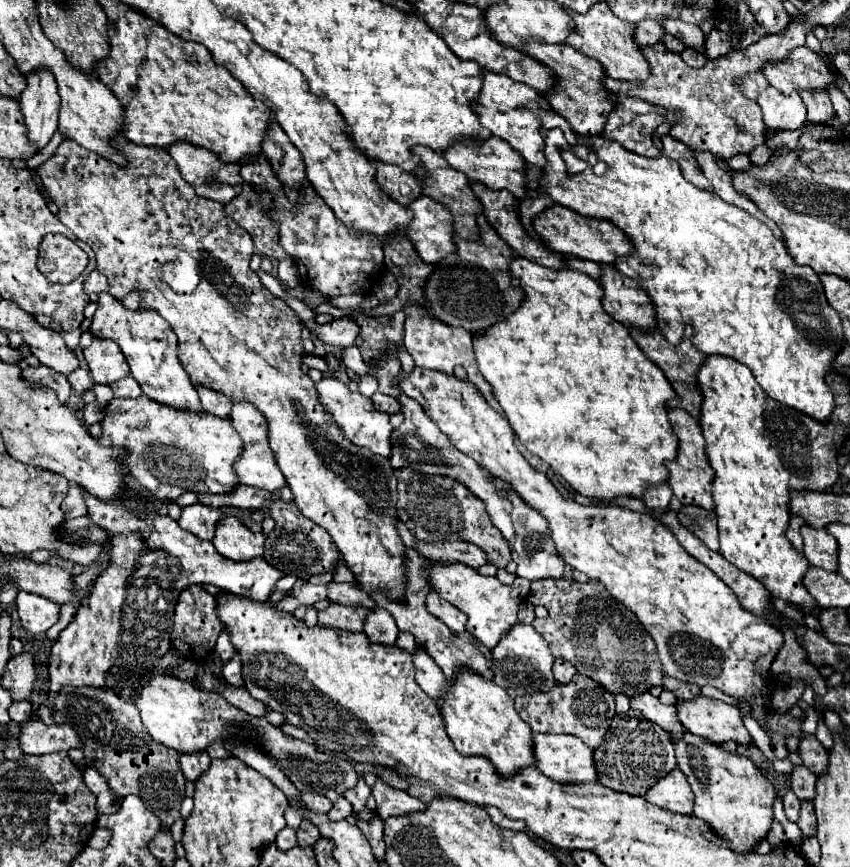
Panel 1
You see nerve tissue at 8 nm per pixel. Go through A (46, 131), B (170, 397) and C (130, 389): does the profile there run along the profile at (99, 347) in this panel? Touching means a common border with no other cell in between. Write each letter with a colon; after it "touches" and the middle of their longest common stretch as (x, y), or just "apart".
A: apart
B: touches (119, 350)
C: touches (119, 379)

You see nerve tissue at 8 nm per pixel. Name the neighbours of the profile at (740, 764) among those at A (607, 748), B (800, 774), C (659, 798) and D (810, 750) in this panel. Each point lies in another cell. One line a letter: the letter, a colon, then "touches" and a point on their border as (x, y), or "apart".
A: touches (674, 751)
B: apart
C: touches (690, 787)
D: apart

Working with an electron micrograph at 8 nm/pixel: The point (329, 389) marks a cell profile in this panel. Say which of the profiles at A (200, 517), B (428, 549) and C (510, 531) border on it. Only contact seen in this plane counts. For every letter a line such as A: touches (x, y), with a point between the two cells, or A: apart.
A: apart
B: apart
C: touches (390, 443)

